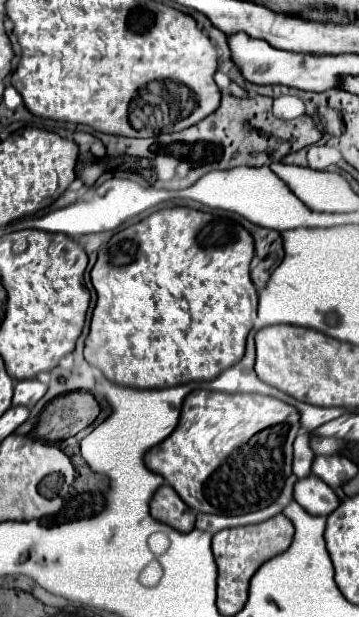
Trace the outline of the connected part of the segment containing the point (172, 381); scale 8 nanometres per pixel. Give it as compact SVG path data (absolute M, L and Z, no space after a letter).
M163 208L159 212L153 212L145 220L119 230L117 234L111 236L111 240L101 248L99 258L91 270L91 282L97 292L97 306L91 316L91 330L85 340L85 360L93 366L97 366L107 380L121 384L121 386L131 386L131 388L169 388L193 380L211 380L219 376L223 370L231 368L237 364L243 354L245 354L245 338L255 322L255 310L259 304L259 296L255 290L255 284L251 282L251 260L255 254L253 238L251 234L237 222L199 212L193 208Z

